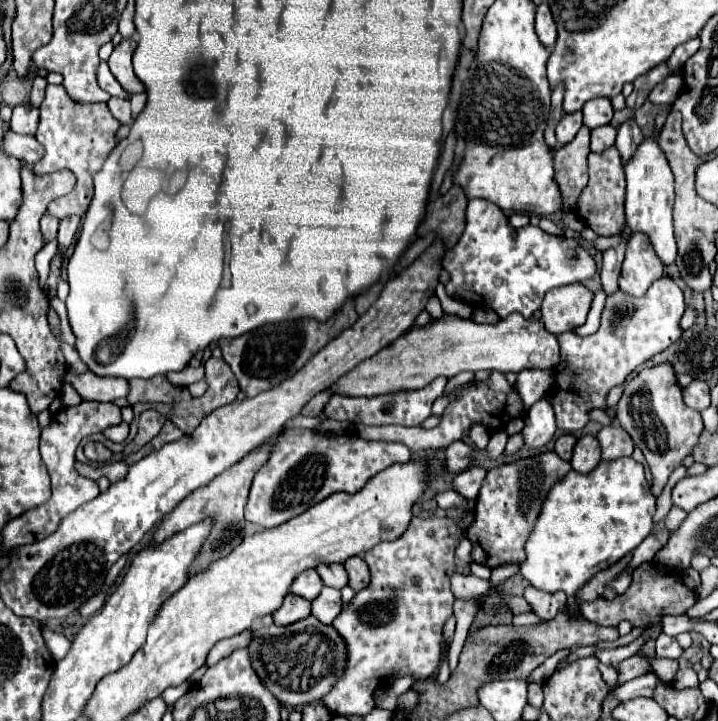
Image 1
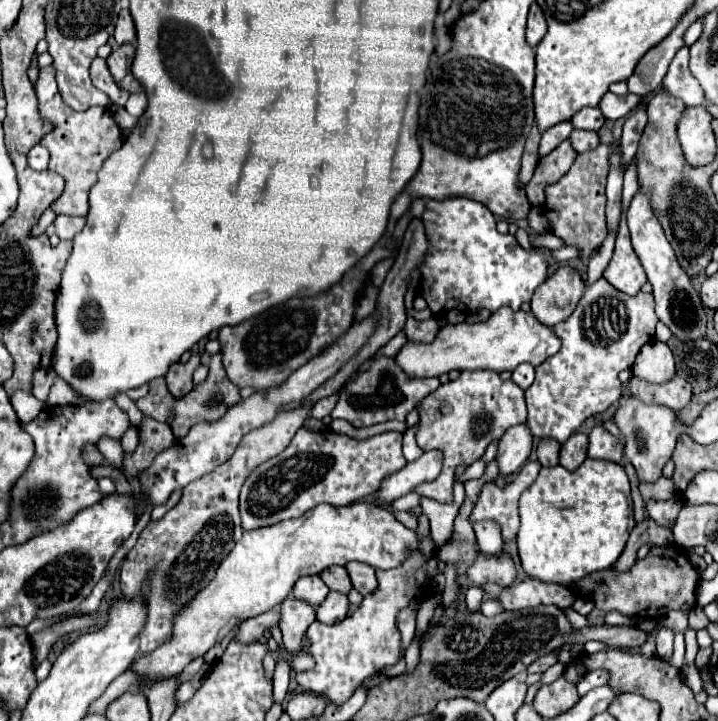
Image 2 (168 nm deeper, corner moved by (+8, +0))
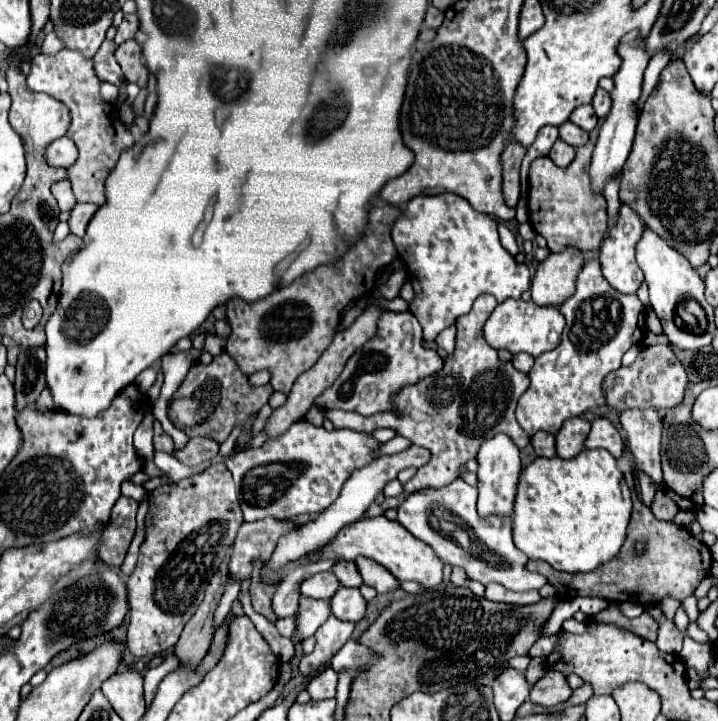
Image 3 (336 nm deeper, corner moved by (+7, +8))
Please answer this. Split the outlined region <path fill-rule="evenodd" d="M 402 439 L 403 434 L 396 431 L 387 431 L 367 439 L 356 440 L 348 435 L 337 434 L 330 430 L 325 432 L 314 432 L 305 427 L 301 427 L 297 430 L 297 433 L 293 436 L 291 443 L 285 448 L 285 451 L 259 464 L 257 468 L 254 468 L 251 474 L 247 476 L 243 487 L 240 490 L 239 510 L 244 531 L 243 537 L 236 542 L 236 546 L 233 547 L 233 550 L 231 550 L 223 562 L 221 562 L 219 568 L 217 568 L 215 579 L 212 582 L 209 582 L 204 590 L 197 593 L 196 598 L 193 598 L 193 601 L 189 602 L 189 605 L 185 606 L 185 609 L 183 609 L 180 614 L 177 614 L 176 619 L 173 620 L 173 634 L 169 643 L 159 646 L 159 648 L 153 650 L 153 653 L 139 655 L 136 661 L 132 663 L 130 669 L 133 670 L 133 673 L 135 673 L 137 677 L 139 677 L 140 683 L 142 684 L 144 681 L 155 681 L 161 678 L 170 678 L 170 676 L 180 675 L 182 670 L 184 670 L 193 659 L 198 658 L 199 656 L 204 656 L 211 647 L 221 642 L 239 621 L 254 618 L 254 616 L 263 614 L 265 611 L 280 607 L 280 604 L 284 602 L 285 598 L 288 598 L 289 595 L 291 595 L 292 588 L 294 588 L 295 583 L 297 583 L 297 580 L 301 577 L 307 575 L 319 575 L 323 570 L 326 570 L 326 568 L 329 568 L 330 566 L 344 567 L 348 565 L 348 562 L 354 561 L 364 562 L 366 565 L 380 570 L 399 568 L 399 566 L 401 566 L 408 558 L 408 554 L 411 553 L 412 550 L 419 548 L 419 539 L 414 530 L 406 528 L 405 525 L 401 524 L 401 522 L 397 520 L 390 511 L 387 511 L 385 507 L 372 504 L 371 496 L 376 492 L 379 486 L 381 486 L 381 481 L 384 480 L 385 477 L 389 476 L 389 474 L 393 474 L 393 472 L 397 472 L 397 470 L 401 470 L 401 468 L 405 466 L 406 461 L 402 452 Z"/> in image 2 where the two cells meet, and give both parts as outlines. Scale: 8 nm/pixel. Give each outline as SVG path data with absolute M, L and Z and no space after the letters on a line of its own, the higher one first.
M299 428L285 451L259 464L247 476L239 497L243 531L300 518L317 505L340 509L358 501L371 500L381 481L405 466L402 439L403 434L396 431L356 440L330 430L314 432Z
M371 500L358 501L350 506L334 509L331 505L317 505L307 510L300 518L277 522L273 526L244 531L243 537L236 542L217 568L215 579L196 594L192 602L185 606L173 620L173 634L169 643L159 646L153 653L139 655L130 667L133 673L144 681L170 678L182 673L193 659L207 654L208 650L223 640L239 621L254 618L258 614L280 607L285 598L292 593L295 583L307 575L319 575L330 566L346 566L348 562L364 562L374 569L397 569L408 558L412 550L419 548L419 539L414 530L405 525L385 507L372 504Z

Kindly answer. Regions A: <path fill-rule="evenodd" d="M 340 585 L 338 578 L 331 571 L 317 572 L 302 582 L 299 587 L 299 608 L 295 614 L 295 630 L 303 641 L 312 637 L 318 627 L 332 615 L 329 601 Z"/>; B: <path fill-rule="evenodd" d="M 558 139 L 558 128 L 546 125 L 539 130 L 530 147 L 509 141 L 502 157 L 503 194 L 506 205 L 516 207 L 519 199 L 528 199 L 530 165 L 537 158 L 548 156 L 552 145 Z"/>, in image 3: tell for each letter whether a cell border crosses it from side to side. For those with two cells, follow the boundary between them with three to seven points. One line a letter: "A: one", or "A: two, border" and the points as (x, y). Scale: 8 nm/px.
A: two, border (301, 596), (304, 595), (328, 601)
B: two, border (528, 147), (523, 156), (519, 172), (521, 197)

